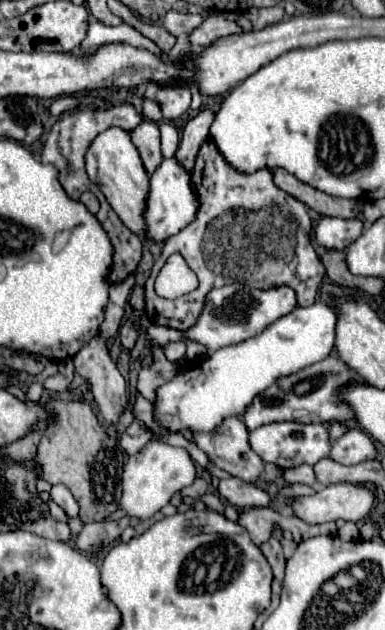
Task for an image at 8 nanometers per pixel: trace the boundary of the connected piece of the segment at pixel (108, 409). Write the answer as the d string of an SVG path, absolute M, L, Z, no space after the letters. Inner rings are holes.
M96 336L96 340L90 340L74 358L74 366L76 366L76 372L86 378L92 386L92 396L94 396L94 402L98 406L98 412L102 416L102 426L110 426L110 424L116 424L120 414L124 412L126 404L128 404L128 398L126 398L126 380L122 378L120 370L116 368L116 364L112 362L110 354L108 354L108 348L106 348L106 340L102 336Z

